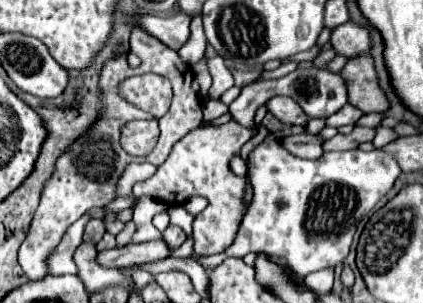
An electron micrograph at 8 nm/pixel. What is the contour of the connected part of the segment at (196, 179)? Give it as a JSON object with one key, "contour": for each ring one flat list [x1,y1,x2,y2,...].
{"contour":[[229,120,221,126,195,128,191,134,183,136,167,156,167,160,157,168,157,172,143,182,133,186,133,194,147,194,153,198,163,198,167,206,183,206,191,196,203,196,209,200,207,208,193,222,193,252,197,256,219,254,231,246,239,224,243,220,243,188,245,178,239,178,231,170,231,158,239,154,243,144,251,140,257,130,239,126,235,120]]}

